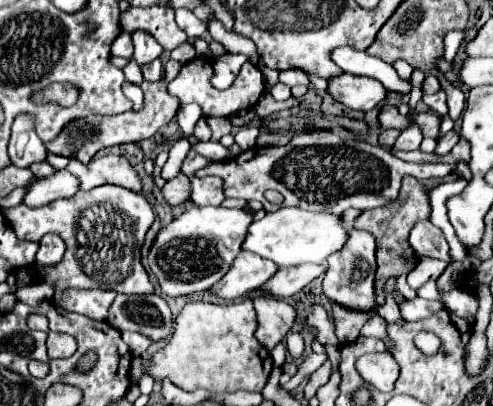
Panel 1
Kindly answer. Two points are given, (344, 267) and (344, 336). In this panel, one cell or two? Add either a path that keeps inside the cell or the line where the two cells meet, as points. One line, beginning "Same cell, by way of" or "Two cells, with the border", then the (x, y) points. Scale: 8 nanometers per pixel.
Two cells, with the border (330, 301), (342, 304), (347, 308), (359, 309), (362, 311), (375, 310)

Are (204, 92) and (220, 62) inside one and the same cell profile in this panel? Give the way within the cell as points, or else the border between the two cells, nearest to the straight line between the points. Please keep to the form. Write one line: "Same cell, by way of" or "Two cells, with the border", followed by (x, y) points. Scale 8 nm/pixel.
Two cells, with the border (212, 59), (214, 72), (210, 83), (220, 91), (228, 90), (232, 86), (243, 64), (248, 61)

